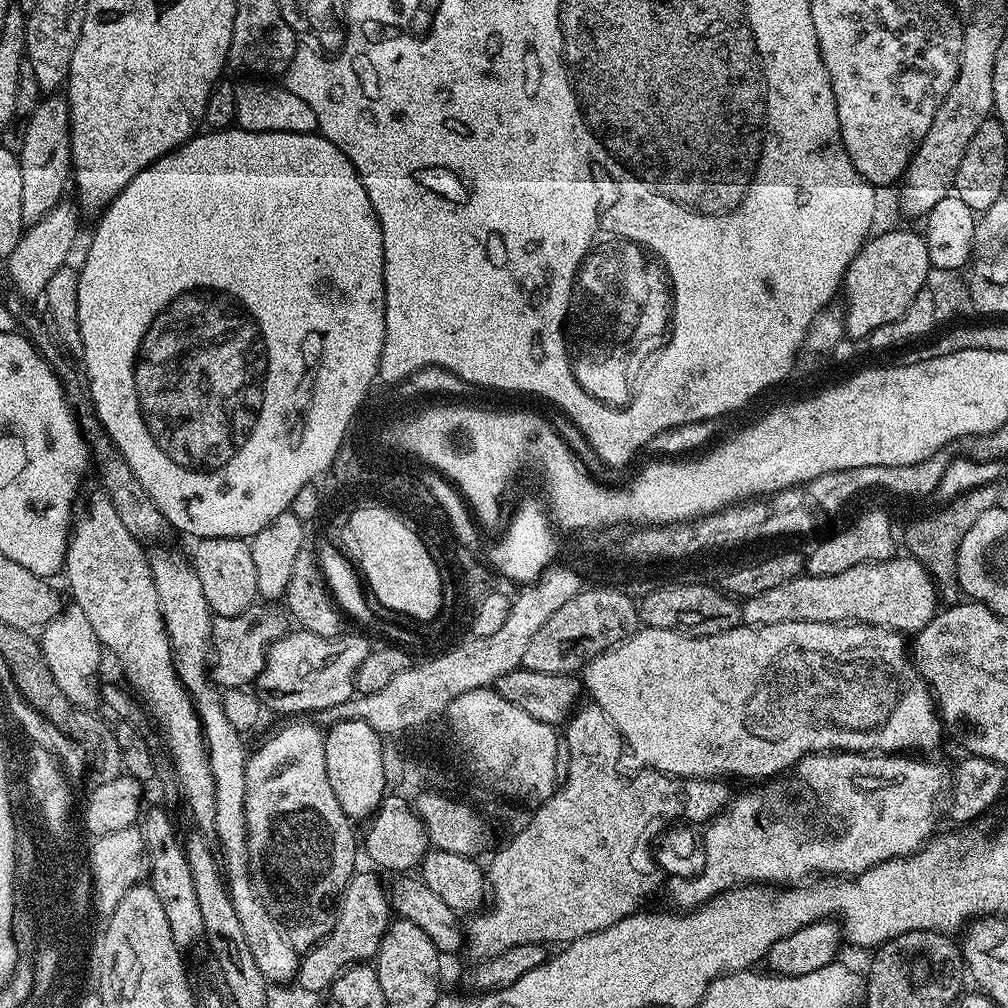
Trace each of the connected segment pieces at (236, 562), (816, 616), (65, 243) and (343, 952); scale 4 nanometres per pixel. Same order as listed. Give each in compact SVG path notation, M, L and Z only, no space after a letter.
M206 538L197 539L192 548L190 563L198 574L198 582L202 582L202 594L206 594L206 602L216 616L234 618L247 608L257 603L258 574L254 570L254 554L252 545L244 538Z
M900 554L877 564L859 564L833 576L800 575L762 594L754 594L742 604L745 625L774 622L832 622L877 624L901 634L921 632L936 616L938 597L935 582L925 565L908 554Z
M68 203L56 204L54 210L50 210L36 224L31 225L8 255L6 261L8 276L12 279L13 286L17 288L13 289L25 301L36 300L39 296L41 299L48 291L50 278L54 278L54 274L58 274L58 270L69 263L68 255L71 254L72 247L76 244L76 235L80 232L81 213L75 203L73 205Z
M360 870L352 875L348 885L340 893L340 906L336 914L336 923L332 925L330 931L325 935L329 936L321 944L314 945L308 953L306 951L303 953L298 977L298 987L302 990L310 990L321 994L327 993L332 983L344 973L345 968L351 968L357 962L371 961L375 957L376 951L380 949L384 931L387 930L390 923L390 896L385 885L384 888L380 885L379 878L375 876L377 873L372 872Z

